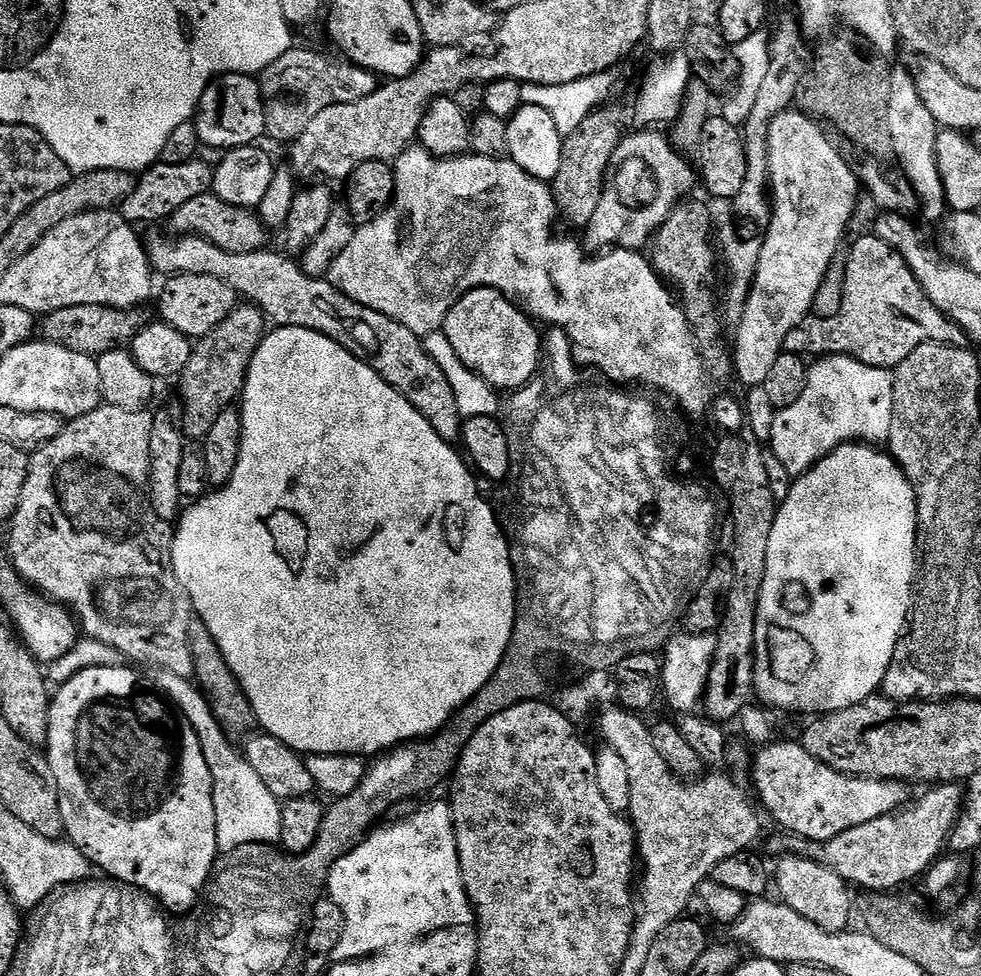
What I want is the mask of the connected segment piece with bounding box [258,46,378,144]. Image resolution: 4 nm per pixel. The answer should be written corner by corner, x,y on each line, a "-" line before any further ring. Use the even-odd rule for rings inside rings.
293,47
276,62
272,62
262,72
258,83
264,98
266,110
266,134
271,140
292,143
296,140
311,119
327,106
344,105
374,94
378,87
378,77
367,68
359,68
350,62
334,62
324,55

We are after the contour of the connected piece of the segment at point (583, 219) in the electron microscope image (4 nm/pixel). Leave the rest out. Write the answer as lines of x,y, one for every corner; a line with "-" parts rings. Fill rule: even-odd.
608,110
591,112
574,134
564,137
562,166
558,166
558,174
550,181
559,219
577,230
587,228
590,218
594,218
594,210
598,210
608,163
622,139
619,118
604,111

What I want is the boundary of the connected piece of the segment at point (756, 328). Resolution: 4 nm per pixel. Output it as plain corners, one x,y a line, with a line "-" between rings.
789,110
778,114
770,122
768,130
768,174
770,177
770,199
772,220
762,242
762,256
758,258
756,277
736,328
734,344
734,376
744,383
745,389
759,388
766,382
774,362
784,351
784,339
803,320
809,319
812,303
828,276
828,267
840,248
840,239
852,220
856,208
856,195
862,192
857,173
852,172
844,156
828,141
828,136
813,117
799,111

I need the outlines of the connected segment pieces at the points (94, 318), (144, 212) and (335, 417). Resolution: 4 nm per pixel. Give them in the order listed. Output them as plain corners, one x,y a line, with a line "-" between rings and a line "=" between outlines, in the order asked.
83,304
82,306
66,306
62,310
47,313
39,321
38,332
50,343
66,346
66,350
74,350
74,354
86,354
98,358
115,348
131,345
133,338
149,323
150,316
147,316
139,307
126,309
=
197,158
181,164
166,164
157,162
151,168
145,168
139,173
132,193
118,205
118,211
129,224
154,224
158,220
167,221
186,202
205,195
212,187
213,165
203,164
203,159
=
276,328
265,335
264,341
258,346
258,350
248,367
248,376
244,380
242,403
239,405
238,411
242,418
242,442
238,454
238,466
234,466
234,474
230,478
230,482
225,484
223,488
209,491
203,498
189,503
192,504
189,508
187,505
183,509
182,515
175,525
172,538
172,565
178,582
190,598
193,613
206,626
206,630
210,630
210,634
214,634
214,642
218,642
218,650
222,650
222,658
226,658
234,678
238,678
238,682
252,707
255,723
261,724
264,727
261,729
267,735
278,738
286,746
308,756
314,754
350,754
351,756
372,758
377,754
387,753
399,745
427,738
433,732
440,731
463,704
470,702
470,698
474,698
474,694
478,694
478,690
482,690
482,686
486,686
486,682
490,682
494,670
498,670
498,666
506,654
506,646
510,646
514,622
516,621
516,571
512,569
508,539
504,537
504,529
500,526
497,509
493,505
491,508
480,497
480,492
476,489
477,477
470,471
465,457
459,451
456,453
452,449
455,447
440,437
434,430
434,426
430,426
430,422
426,422
426,418
422,418
422,414
418,414
418,410
414,410
414,406
410,406
410,402
406,402
406,398
402,398
402,394
398,394
398,390
390,387
372,369
371,363
365,362
338,342
334,342
314,330

